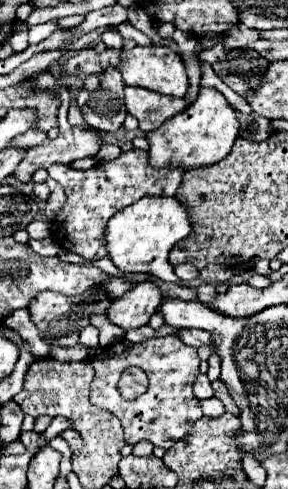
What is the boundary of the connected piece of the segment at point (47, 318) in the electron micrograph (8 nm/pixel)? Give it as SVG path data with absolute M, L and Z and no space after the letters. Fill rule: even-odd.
M43 291L41 295L37 295L37 299L29 303L27 309L31 313L31 321L37 325L39 335L45 343L71 347L71 345L77 345L81 329L89 325L89 317L93 313L105 313L109 305L111 305L111 299L105 299L101 291L85 291L85 295L81 297L67 297L67 295L57 295L53 291L51 293Z

